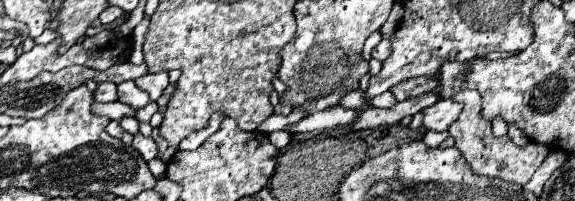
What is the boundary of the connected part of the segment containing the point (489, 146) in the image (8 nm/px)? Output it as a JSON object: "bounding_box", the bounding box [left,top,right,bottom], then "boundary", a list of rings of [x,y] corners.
{"bounding_box":[448,90,550,184],"boundary":[[[476,90],[458,92],[454,96],[454,100],[464,102],[464,110],[462,110],[460,118],[448,128],[448,132],[454,138],[454,148],[458,148],[462,152],[462,156],[468,162],[468,166],[472,168],[472,172],[490,176],[490,178],[516,182],[516,184],[526,184],[532,178],[532,174],[536,172],[536,168],[544,162],[550,148],[544,144],[536,144],[536,142],[530,142],[526,146],[516,146],[508,136],[500,136],[500,138],[494,136],[490,122],[486,122],[480,114],[482,100]]]}

